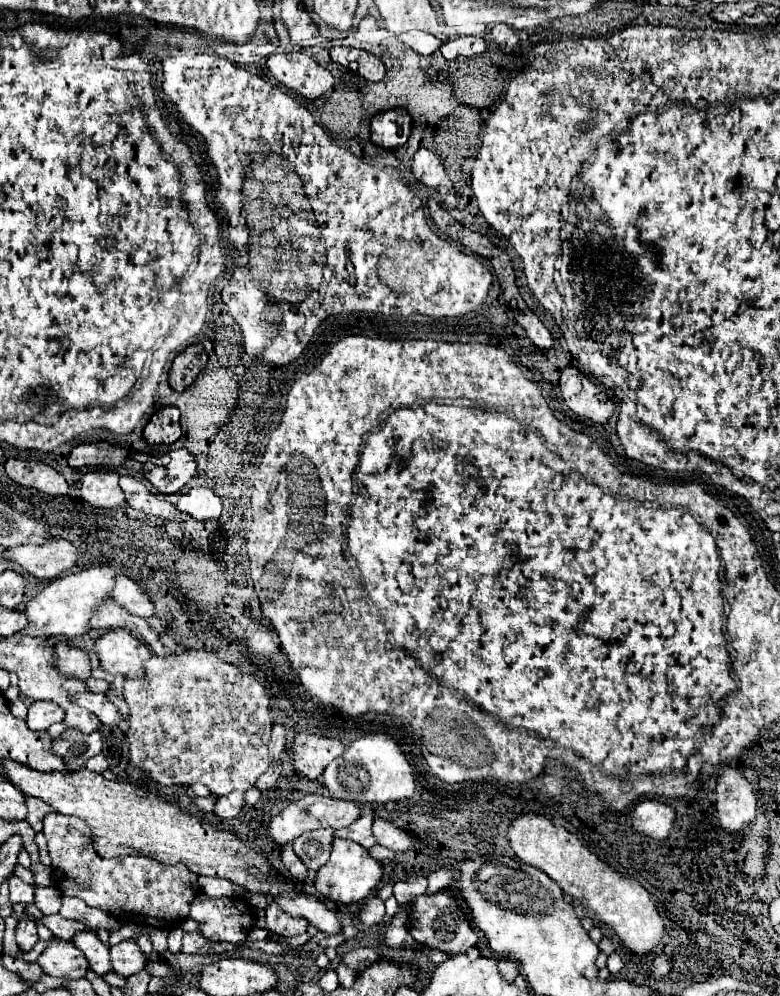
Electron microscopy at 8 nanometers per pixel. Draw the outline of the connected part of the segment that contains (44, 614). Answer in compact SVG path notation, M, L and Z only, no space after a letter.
M92 567L76 575L66 575L58 579L56 587L46 587L32 601L28 601L26 615L30 619L24 633L44 635L44 637L78 637L90 631L92 611L110 599L114 589L114 579L120 571L114 567Z

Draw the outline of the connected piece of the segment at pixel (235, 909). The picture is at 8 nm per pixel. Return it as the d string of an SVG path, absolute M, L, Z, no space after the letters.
M198 895L190 907L190 919L200 925L200 933L208 941L240 943L252 929L254 913L234 897Z

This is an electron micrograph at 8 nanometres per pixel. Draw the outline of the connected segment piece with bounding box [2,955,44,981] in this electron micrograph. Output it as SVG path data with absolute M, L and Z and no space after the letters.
M2 955L2 961L4 961L4 967L16 975L20 975L22 979L38 979L42 973L40 965L38 963L28 963L24 959L16 959L16 957L10 957L10 955Z

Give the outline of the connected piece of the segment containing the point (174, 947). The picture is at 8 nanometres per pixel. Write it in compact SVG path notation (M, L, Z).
M172 927L170 933L168 933L168 951L170 953L180 953L180 939L182 939L184 931L180 927Z

